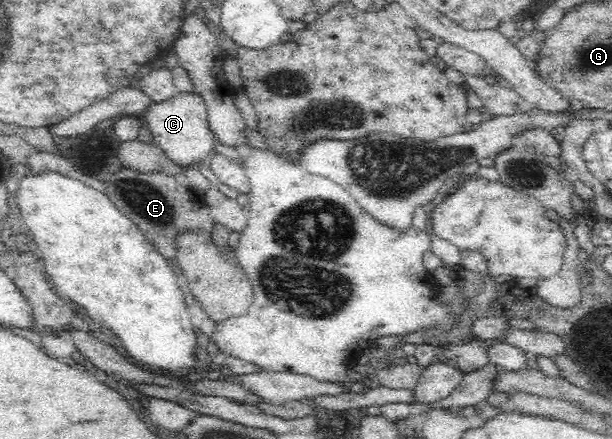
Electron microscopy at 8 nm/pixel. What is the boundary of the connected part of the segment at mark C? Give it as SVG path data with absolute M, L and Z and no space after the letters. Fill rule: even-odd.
M179 92L169 99L153 102L144 112L147 129L153 135L153 143L161 146L173 162L181 166L191 166L206 159L217 143L209 126L207 102L197 92Z

